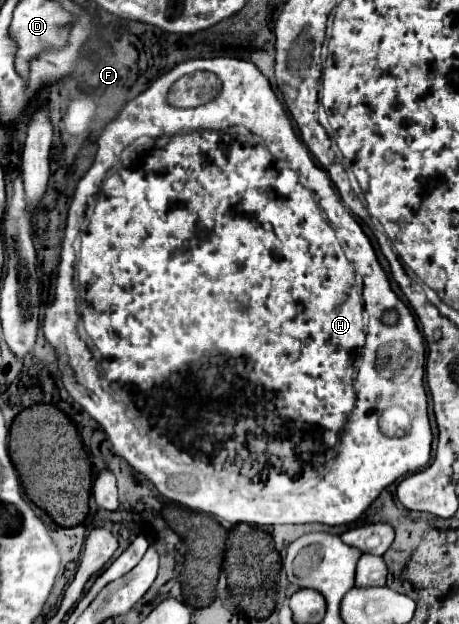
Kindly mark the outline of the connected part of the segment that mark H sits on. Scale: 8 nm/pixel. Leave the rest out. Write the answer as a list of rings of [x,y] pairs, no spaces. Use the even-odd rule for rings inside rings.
[[[233,57],[183,61],[183,63],[175,65],[173,71],[169,71],[169,73],[161,75],[157,81],[153,81],[153,85],[149,89],[145,89],[145,93],[139,93],[133,101],[129,101],[119,111],[119,115],[111,123],[105,125],[105,129],[101,131],[101,137],[99,137],[95,161],[89,167],[89,171],[81,177],[79,185],[73,193],[73,199],[69,203],[67,227],[65,227],[65,237],[61,243],[61,261],[59,261],[57,277],[55,277],[55,299],[51,303],[47,303],[47,307],[45,307],[43,335],[57,353],[57,363],[59,363],[61,381],[63,381],[65,389],[69,391],[73,401],[79,403],[83,407],[83,411],[87,411],[101,425],[102,431],[107,435],[107,439],[112,445],[113,453],[123,457],[137,473],[143,473],[157,487],[159,493],[163,491],[161,495],[165,499],[177,501],[179,505],[185,505],[195,512],[211,515],[217,520],[225,520],[229,523],[257,523],[257,525],[275,525],[275,523],[345,525],[345,523],[355,521],[379,497],[379,493],[387,485],[391,485],[393,481],[397,481],[409,473],[423,469],[430,459],[433,435],[429,417],[427,417],[426,387],[423,387],[426,348],[423,335],[417,329],[415,317],[407,309],[407,305],[391,291],[387,273],[379,265],[369,237],[363,233],[359,223],[349,215],[347,207],[343,207],[329,175],[315,163],[309,149],[297,137],[297,133],[291,125],[291,119],[287,117],[283,105],[275,97],[269,81],[263,77],[263,73],[251,61],[241,61],[241,59],[233,59]],[[195,71],[213,71],[221,79],[221,85],[223,85],[219,95],[211,103],[193,107],[193,109],[175,109],[175,107],[167,105],[165,97],[167,97],[169,87],[185,73],[195,73]],[[229,127],[231,129],[245,127],[249,133],[247,135],[233,133],[231,135],[233,137],[231,153],[225,153],[221,149],[223,139],[225,139],[223,133]],[[86,209],[89,225],[87,225],[87,231],[81,233],[81,253],[79,253],[78,259],[73,243],[79,238],[80,234],[78,233],[81,231]],[[387,309],[395,309],[399,313],[399,321],[395,325],[385,325],[381,321],[381,315]],[[89,345],[91,345],[91,349],[99,351],[101,359],[96,358],[94,352],[89,353]],[[93,359],[99,362],[104,391],[101,389],[97,363]],[[389,405],[401,405],[411,415],[411,429],[407,435],[385,437],[379,431],[377,419]],[[307,429],[323,429],[324,433],[315,439],[307,439],[307,435],[309,435]],[[159,433],[181,433],[181,445],[177,447],[166,436]],[[340,438],[339,455],[333,461],[333,459],[329,459],[331,449],[337,443],[340,444]],[[217,453],[227,455],[227,457],[255,455],[253,457],[255,461],[249,461],[251,463],[249,467],[253,469],[249,473],[255,473],[257,480],[241,479],[237,470],[228,470],[228,461]]]

